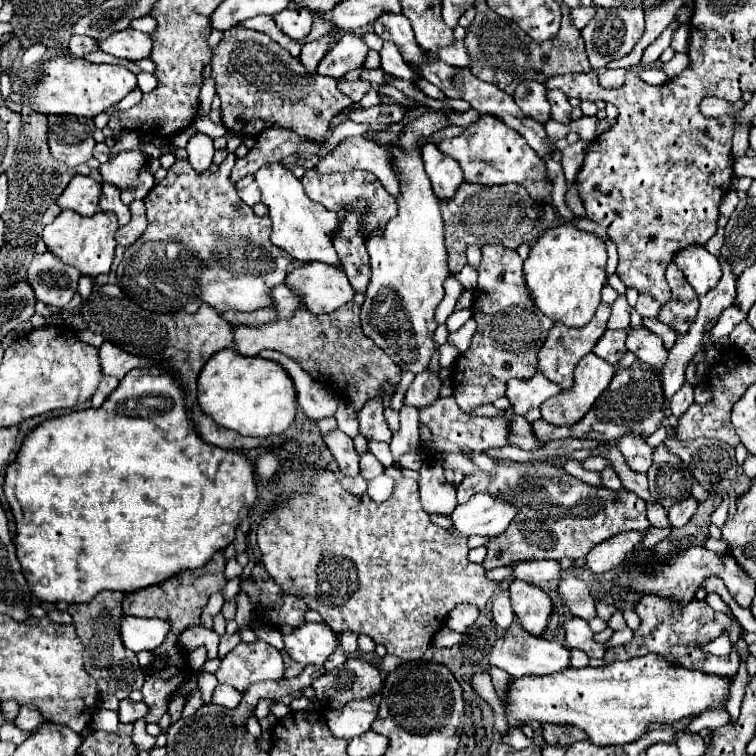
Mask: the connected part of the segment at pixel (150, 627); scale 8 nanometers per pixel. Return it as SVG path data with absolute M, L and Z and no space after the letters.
M124 617L120 635L126 645L126 649L132 651L154 651L158 649L166 635L170 633L170 623L166 619L142 619L142 617Z

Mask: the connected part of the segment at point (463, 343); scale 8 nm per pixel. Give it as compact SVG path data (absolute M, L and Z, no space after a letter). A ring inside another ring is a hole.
M468 319L456 333L450 333L448 335L448 341L454 343L464 353L470 347L470 341L472 341L474 331L476 331L476 321L474 319Z

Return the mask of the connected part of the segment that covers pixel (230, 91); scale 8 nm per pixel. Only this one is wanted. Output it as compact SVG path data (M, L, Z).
M234 27L224 33L212 49L212 77L222 99L222 123L228 131L254 137L272 125L284 125L304 139L322 141L332 119L352 107L352 99L338 91L338 81L322 75L308 75L300 63L288 55L266 33Z

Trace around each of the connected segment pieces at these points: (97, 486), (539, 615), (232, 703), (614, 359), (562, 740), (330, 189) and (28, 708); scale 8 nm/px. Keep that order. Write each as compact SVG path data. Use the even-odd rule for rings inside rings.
M148 369L130 371L100 409L72 411L68 415L46 419L32 433L26 435L26 441L18 451L18 459L14 459L14 463L10 463L6 469L4 493L16 521L16 539L14 539L16 555L20 559L22 573L30 583L32 593L40 601L88 603L102 589L122 591L122 593L138 591L142 587L160 583L162 579L170 579L170 575L176 575L178 571L186 571L186 569L194 571L198 567L204 567L204 563L210 561L210 557L216 551L224 549L228 543L234 541L234 533L238 525L250 515L258 499L252 461L240 451L222 451L222 447L210 447L210 443L206 443L194 431L194 427L190 427L186 399L182 399L182 395L184 391L182 387L178 387L178 383L174 383L170 371L160 371L160 373L148 373Z
M514 579L510 583L510 599L512 599L512 609L522 627L530 635L540 635L552 611L550 597L540 587Z
M218 685L216 689L214 689L214 695L212 695L212 703L216 703L216 705L222 705L222 707L236 707L238 703L240 703L240 693L238 691L234 691L232 687L228 687L228 685Z
M606 331L600 341L594 347L594 353L608 361L610 365L616 365L628 351L626 351L626 335L628 331Z
M542 723L542 729L544 729L544 739L548 743L556 741L558 745L572 745L576 741L582 741L586 739L586 735L578 729L578 727L568 727L568 725L552 725L552 723Z
M312 167L302 177L302 185L304 185L304 191L308 193L310 199L320 201L326 209L330 209L338 215L338 227L334 229L334 235L330 235L332 239L336 239L340 225L344 221L344 215L352 211L350 205L360 201L360 199L364 199L366 207L368 207L368 211L360 217L360 231L364 233L364 237L370 237L374 231L378 231L378 227L386 225L396 215L396 199L378 183L378 179L374 179L374 175L370 171L346 171L346 173L322 175L322 173L318 173L316 167Z
M22 705L18 717L14 719L14 725L26 731L34 731L42 723L46 723L46 719L42 719L42 713L34 705Z

